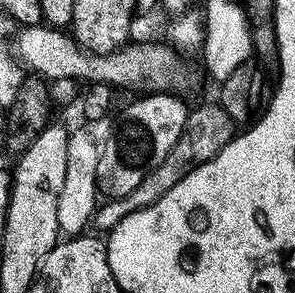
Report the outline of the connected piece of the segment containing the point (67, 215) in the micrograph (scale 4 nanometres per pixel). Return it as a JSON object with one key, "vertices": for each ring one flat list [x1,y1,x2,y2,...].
{"vertices":[[112,117,82,121,81,126,69,130,67,144,67,172,63,179,63,189,59,191,59,228,65,236,81,236,90,229,93,213,99,205,97,188,97,173,99,172,99,156,105,141,110,138,115,129]]}

